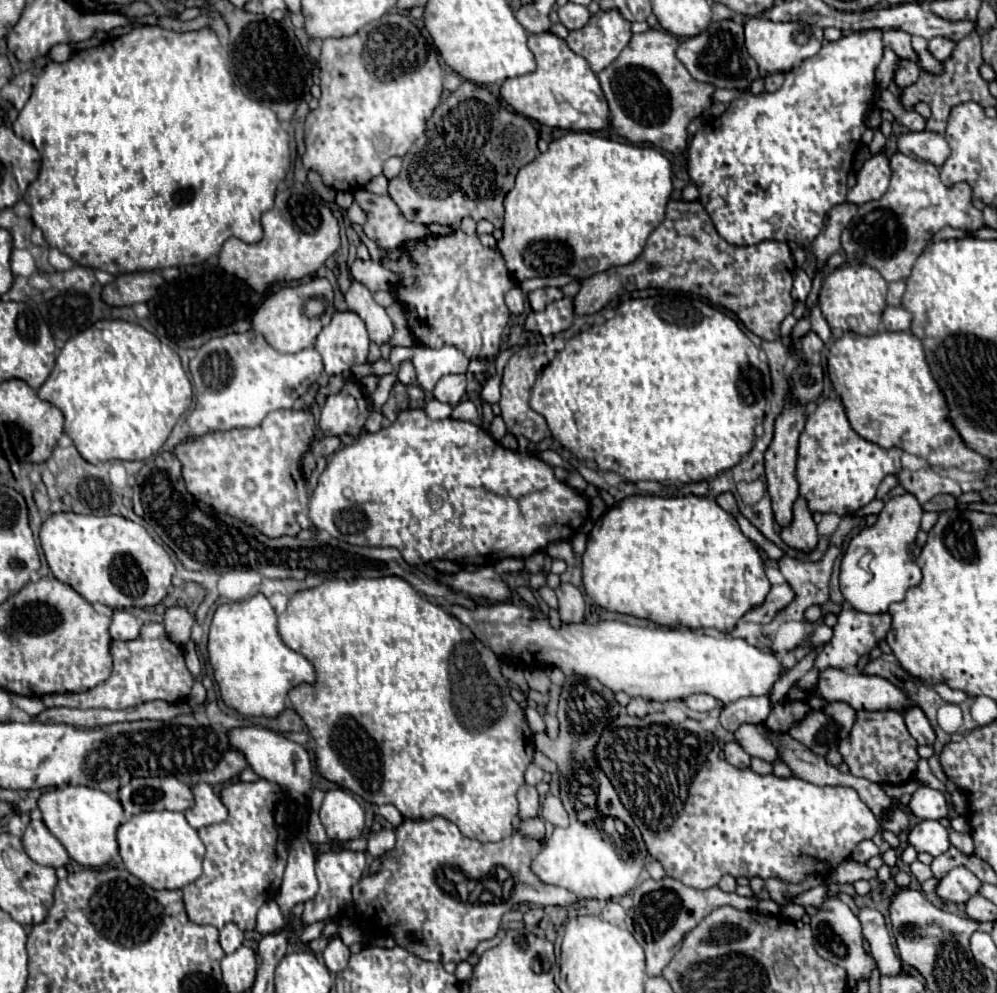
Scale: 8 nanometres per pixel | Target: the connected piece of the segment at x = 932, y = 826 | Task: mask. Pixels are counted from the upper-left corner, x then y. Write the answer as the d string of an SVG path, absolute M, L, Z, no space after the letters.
M923 820L915 828L909 830L907 842L917 852L927 852L931 856L939 856L945 852L951 844L947 838L947 830L937 820Z

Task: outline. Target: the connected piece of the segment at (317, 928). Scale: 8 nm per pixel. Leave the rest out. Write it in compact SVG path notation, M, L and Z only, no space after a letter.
M316 922L314 924L311 924L307 926L302 934L301 934L301 940L304 942L309 942L313 939L319 938L321 936L321 932L324 929L326 923L324 922Z

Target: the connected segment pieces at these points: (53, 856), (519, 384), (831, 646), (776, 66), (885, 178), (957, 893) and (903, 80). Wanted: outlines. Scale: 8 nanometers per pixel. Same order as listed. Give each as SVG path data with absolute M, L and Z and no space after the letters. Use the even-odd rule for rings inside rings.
M31 820L25 834L23 834L23 848L27 856L41 864L41 866L51 866L51 868L61 868L67 866L69 854L63 848L63 844L45 828L41 820Z
M555 337L551 345L545 345L547 343L539 344L528 344L524 345L523 348L519 348L507 362L505 366L505 374L503 374L503 382L501 382L501 418L505 420L507 428L509 430L515 430L519 436L521 436L521 430L525 430L525 436L531 440L533 436L533 442L541 442L547 434L547 424L543 420L541 414L533 412L529 408L529 392L535 384L535 378L537 378L537 372L541 372L541 368L545 368L550 361L555 358L555 352L559 352L563 349L565 341ZM554 344L554 345L553 345Z
M851 608L843 610L843 612L839 614L837 626L833 628L833 638L831 638L831 642L825 644L823 650L817 654L815 666L799 680L799 688L795 686L795 688L789 690L789 698L793 698L793 700L807 700L807 692L805 692L805 690L811 688L811 686L815 686L819 670L827 668L827 666L839 668L839 670L853 668L853 666L857 664L859 656L869 654L875 646L879 646L881 640L885 640L889 628L891 628L891 616L889 616L889 614L863 614L863 612L857 612L857 610L851 610Z
M761 16L749 18L745 22L745 48L747 48L749 56L753 56L753 60L757 62L757 66L763 74L789 72L791 68L799 66L805 58L815 56L821 48L821 42L823 42L823 30L813 28L809 24L801 24L801 22L783 24L783 22L761 20Z
M877 154L869 158L857 174L857 184L849 188L847 202L865 204L871 200L879 200L889 186L889 178L891 178L891 170L887 156Z
M957 866L953 868L945 878L939 880L937 886L937 894L943 900L955 902L955 904L965 904L971 896L977 894L981 882L979 878L965 866Z
M901 60L901 66L899 70L895 72L895 82L899 88L905 88L909 84L913 84L915 80L919 78L919 66L915 62L907 62L907 60Z

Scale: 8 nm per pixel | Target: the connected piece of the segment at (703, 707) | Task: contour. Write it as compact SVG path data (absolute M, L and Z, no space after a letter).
M691 694L683 700L691 710L697 710L697 712L709 712L717 706L717 700L709 694Z

